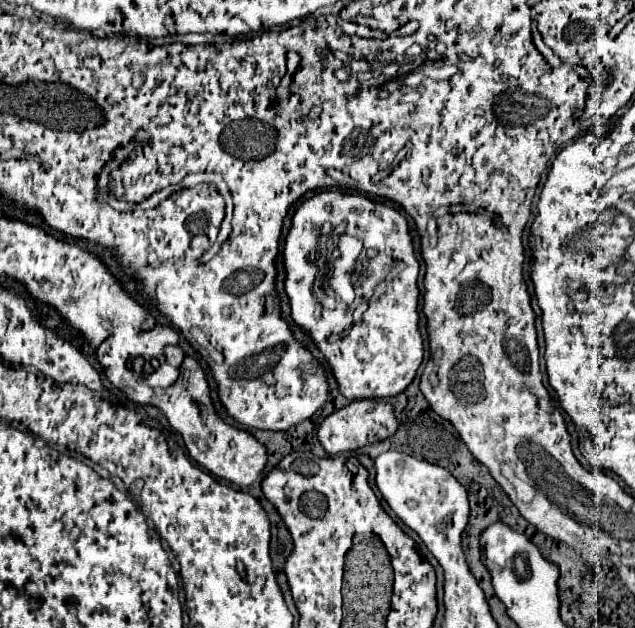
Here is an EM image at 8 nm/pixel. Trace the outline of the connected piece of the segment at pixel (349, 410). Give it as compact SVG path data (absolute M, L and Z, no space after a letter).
M355 400L349 406L329 414L321 426L319 426L319 442L325 448L329 456L341 454L341 452L351 452L357 448L363 448L373 442L381 442L385 438L392 436L397 430L397 420L393 408L390 404L379 400Z

